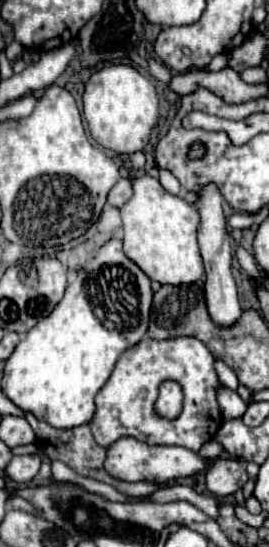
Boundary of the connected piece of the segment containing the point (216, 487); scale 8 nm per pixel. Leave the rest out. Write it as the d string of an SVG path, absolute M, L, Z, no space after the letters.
M217 458L207 472L207 488L215 496L231 496L249 480L245 464L235 458Z

